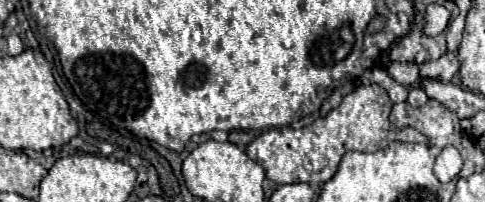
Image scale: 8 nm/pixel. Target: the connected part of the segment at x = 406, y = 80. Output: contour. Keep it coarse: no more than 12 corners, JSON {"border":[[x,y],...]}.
{"border":[[390,62],[388,74],[406,88],[420,78],[416,64]]}

